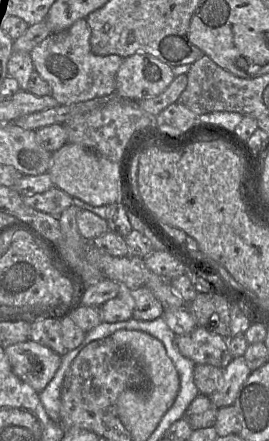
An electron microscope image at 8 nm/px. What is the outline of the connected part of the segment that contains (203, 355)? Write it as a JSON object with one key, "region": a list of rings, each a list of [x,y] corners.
{"region":[[[196,326],[190,333],[176,336],[176,346],[184,357],[196,365],[224,369],[233,359],[228,350],[228,340],[203,327]]]}

